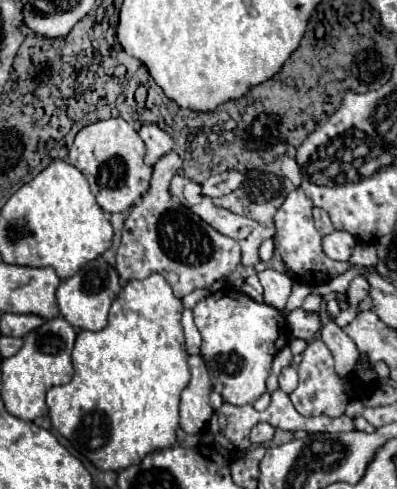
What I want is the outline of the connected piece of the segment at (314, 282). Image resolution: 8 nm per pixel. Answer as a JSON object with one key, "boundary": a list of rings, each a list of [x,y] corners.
{"boundary":[[[292,190],[284,204],[278,208],[274,222],[276,222],[276,234],[274,234],[274,246],[276,252],[282,256],[282,260],[286,262],[288,270],[292,270],[300,282],[308,284],[308,286],[318,286],[328,282],[330,278],[346,272],[350,268],[348,262],[336,262],[330,260],[324,250],[322,250],[322,238],[314,228],[314,220],[312,220],[312,200],[300,190]]]}

